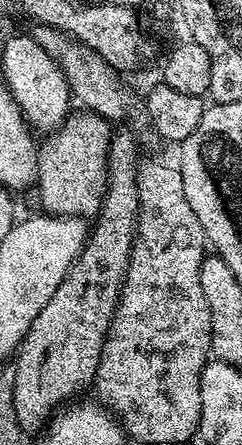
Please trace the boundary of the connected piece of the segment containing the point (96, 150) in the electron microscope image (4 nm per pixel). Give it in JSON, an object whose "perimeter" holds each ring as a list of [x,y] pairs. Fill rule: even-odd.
{"perimeter":[[[88,110],[66,115],[57,129],[44,137],[37,153],[36,195],[40,207],[67,218],[72,216],[96,217],[101,211],[101,199],[109,183],[109,142],[111,124],[105,117]]]}

